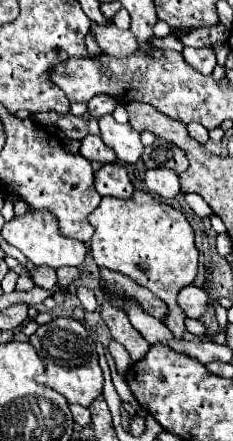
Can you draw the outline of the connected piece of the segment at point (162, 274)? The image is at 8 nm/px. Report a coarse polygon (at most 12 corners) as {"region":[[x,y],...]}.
{"region":[[144,191],[102,197],[92,255],[168,305],[198,273],[194,229]]}

